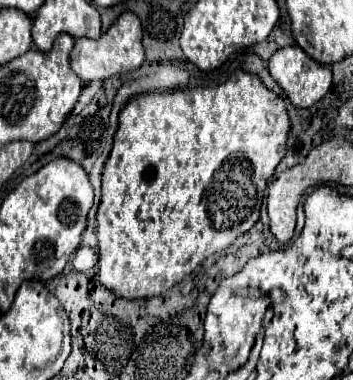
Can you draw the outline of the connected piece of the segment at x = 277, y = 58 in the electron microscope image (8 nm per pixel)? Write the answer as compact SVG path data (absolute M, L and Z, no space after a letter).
M296 44L294 46L286 46L280 48L272 54L270 62L268 62L268 70L270 76L282 86L282 90L288 94L290 102L298 108L310 108L312 104L316 104L318 100L322 100L332 84L332 70L330 66L324 66L316 60L312 60L306 52L302 52Z

